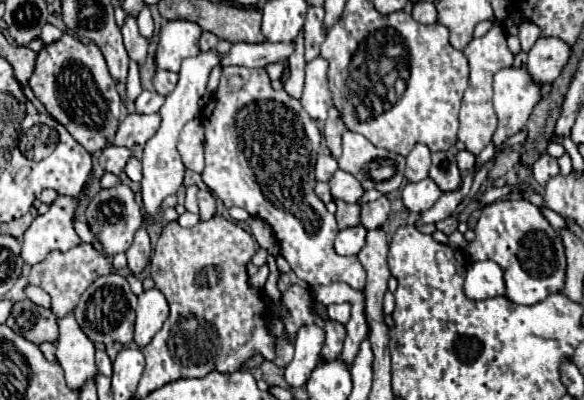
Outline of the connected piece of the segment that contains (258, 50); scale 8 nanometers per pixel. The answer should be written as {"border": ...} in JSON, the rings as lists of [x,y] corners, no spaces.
{"border":[[[235,43],[229,53],[219,55],[221,65],[245,65],[245,67],[265,67],[267,63],[285,61],[293,51],[293,43]]]}

